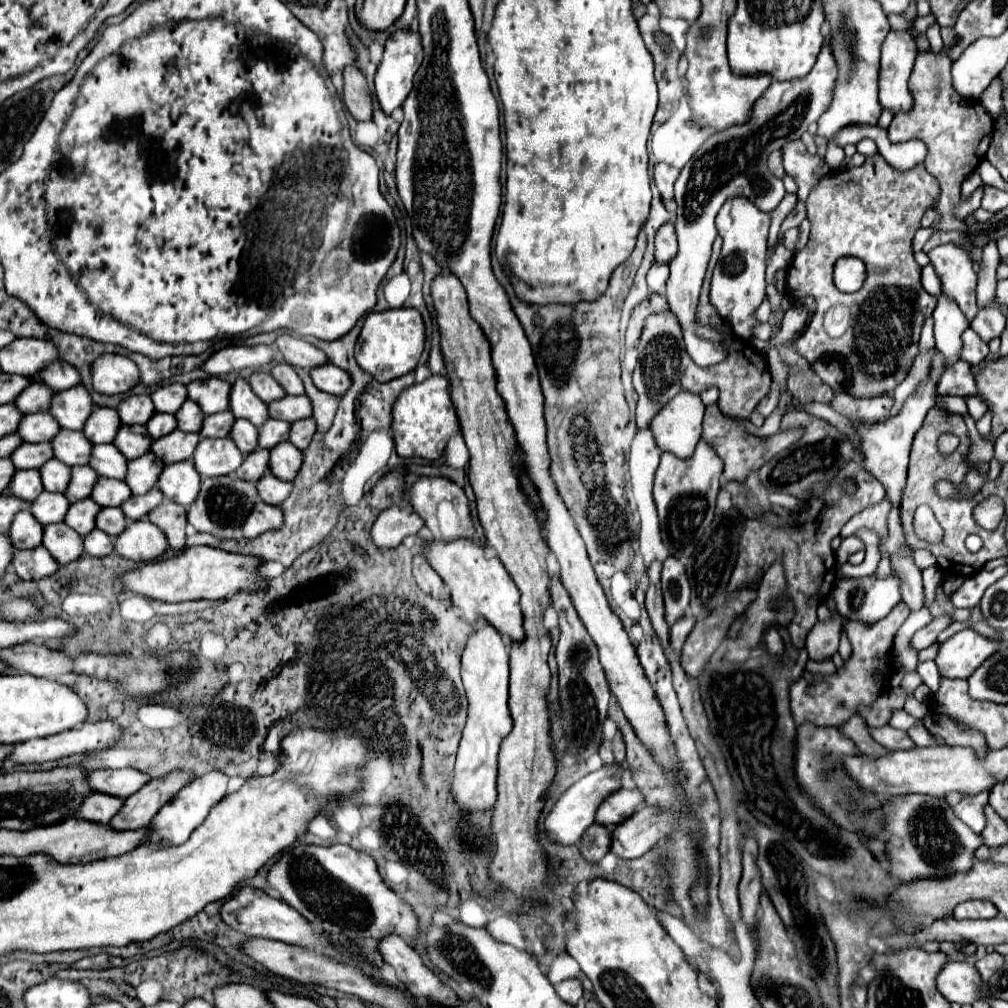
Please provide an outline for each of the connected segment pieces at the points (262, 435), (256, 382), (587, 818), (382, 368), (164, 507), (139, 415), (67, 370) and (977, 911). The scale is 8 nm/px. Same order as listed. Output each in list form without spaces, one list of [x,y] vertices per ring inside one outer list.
[[[269,418],[259,430],[259,448],[271,450],[275,444],[285,442],[287,438],[289,438],[289,422]]]
[[[253,372],[249,378],[249,384],[251,384],[253,392],[267,404],[285,396],[285,390],[269,372]]]
[[[603,766],[597,772],[591,772],[587,776],[583,776],[581,780],[577,780],[553,806],[553,810],[547,814],[545,818],[545,832],[551,838],[551,842],[561,844],[561,846],[571,846],[575,844],[583,832],[593,824],[593,816],[597,806],[617,788],[621,788],[621,776],[623,776],[625,768],[623,766]]]
[[[395,308],[385,312],[371,312],[365,318],[355,350],[355,360],[379,382],[389,382],[415,370],[423,350],[425,350],[425,324],[421,314],[415,308]]]
[[[165,500],[159,508],[155,508],[147,516],[155,526],[159,526],[173,550],[183,550],[187,546],[185,526],[187,526],[187,510],[173,500]]]
[[[129,396],[117,408],[123,424],[145,424],[153,414],[153,402],[149,396]]]
[[[57,360],[53,364],[49,364],[37,378],[33,380],[43,380],[47,386],[51,386],[55,392],[61,390],[69,390],[77,384],[81,384],[81,376],[77,372],[77,368],[73,368],[69,362],[65,360]]]
[[[969,900],[969,902],[959,904],[953,912],[957,920],[963,920],[963,918],[983,920],[983,918],[995,918],[997,914],[999,914],[997,908],[989,900]]]

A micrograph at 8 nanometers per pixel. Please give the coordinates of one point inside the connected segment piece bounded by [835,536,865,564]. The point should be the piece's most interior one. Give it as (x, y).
(851, 544)

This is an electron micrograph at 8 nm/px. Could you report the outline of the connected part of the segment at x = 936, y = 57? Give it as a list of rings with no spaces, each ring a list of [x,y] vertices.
[[[943,50],[941,54],[919,52],[915,68],[909,78],[909,88],[915,98],[915,106],[911,112],[895,114],[891,126],[887,128],[889,140],[893,144],[907,142],[913,138],[925,142],[927,158],[923,166],[941,184],[941,198],[935,206],[935,210],[941,214],[941,220],[935,222],[933,228],[965,232],[967,224],[953,216],[953,204],[957,204],[957,200],[961,198],[963,180],[979,166],[979,162],[987,154],[993,136],[993,118],[977,100],[963,98],[961,94],[955,92],[951,84],[951,60],[947,56],[947,50]]]

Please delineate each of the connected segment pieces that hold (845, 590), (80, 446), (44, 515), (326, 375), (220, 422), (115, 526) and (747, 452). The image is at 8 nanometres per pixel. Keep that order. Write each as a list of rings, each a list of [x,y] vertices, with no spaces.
[[[895,572],[887,578],[845,578],[833,586],[831,594],[843,618],[877,622],[901,602],[901,580]]]
[[[61,430],[51,440],[51,444],[53,444],[53,450],[55,450],[55,458],[59,458],[61,462],[65,462],[69,466],[89,464],[89,452],[91,452],[93,444],[89,444],[89,440],[85,438],[83,432]]]
[[[41,492],[41,496],[31,504],[31,514],[41,524],[57,524],[65,520],[65,512],[69,510],[69,500],[63,494]]]
[[[325,364],[311,370],[311,378],[315,386],[323,392],[343,396],[351,386],[351,376],[343,368],[337,368],[335,364]]]
[[[229,410],[219,412],[219,414],[213,414],[213,416],[205,416],[201,436],[227,438],[227,436],[229,436],[229,428],[233,426],[233,420],[235,420],[235,416],[233,416],[233,412],[229,412]]]
[[[101,508],[97,516],[97,528],[107,532],[111,538],[117,538],[127,528],[125,514],[121,512],[121,508]]]
[[[717,404],[707,406],[705,410],[705,418],[703,418],[703,438],[715,448],[715,452],[719,454],[719,458],[725,462],[725,480],[735,480],[735,482],[745,482],[747,474],[753,470],[759,470],[765,462],[769,462],[777,452],[789,448],[789,444],[795,444],[799,438],[803,436],[803,428],[797,430],[779,430],[777,434],[769,436],[769,438],[759,438],[753,436],[745,430],[743,424],[739,424],[737,420],[725,416]]]

